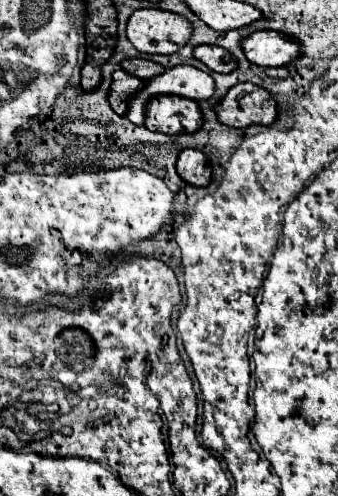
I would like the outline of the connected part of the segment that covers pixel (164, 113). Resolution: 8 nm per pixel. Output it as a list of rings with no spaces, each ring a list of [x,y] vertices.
[[[160,95],[148,103],[144,125],[154,133],[164,135],[196,133],[204,125],[204,115],[196,101],[176,95]]]

